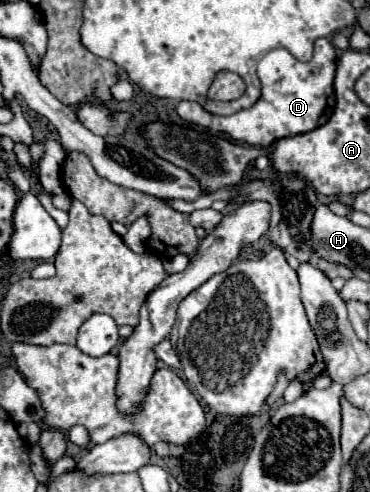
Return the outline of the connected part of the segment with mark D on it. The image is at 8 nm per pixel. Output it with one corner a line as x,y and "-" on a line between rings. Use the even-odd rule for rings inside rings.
325,37
315,39
313,59
307,63
297,61
287,49
271,49
263,55
263,59
257,65
257,75
261,81
261,97
253,107
241,109
239,113
233,113
229,117
219,117
207,113
195,101
181,101
177,105
177,113
181,119
189,123
207,127
211,131
227,133
235,141
243,141
253,147
255,145
269,147
277,139
309,133
321,127
331,117
335,107
335,93
333,93
335,59
337,59
335,47

